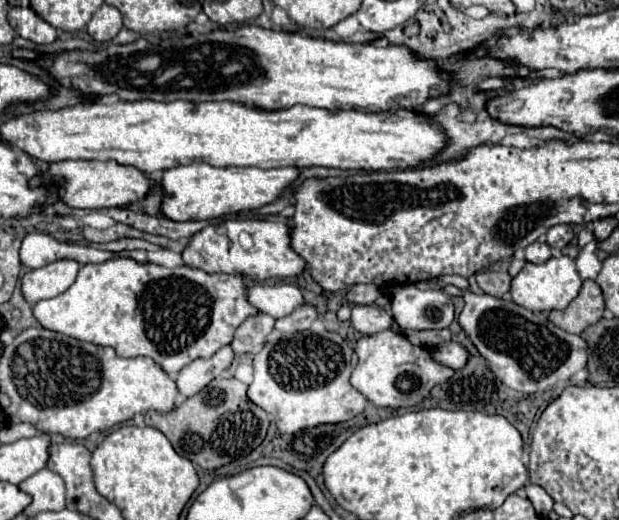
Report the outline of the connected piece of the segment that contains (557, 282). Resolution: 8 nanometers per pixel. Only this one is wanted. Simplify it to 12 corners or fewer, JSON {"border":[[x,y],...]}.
{"border":[[572,257],[526,263],[512,301],[530,311],[566,309],[582,277]]}

